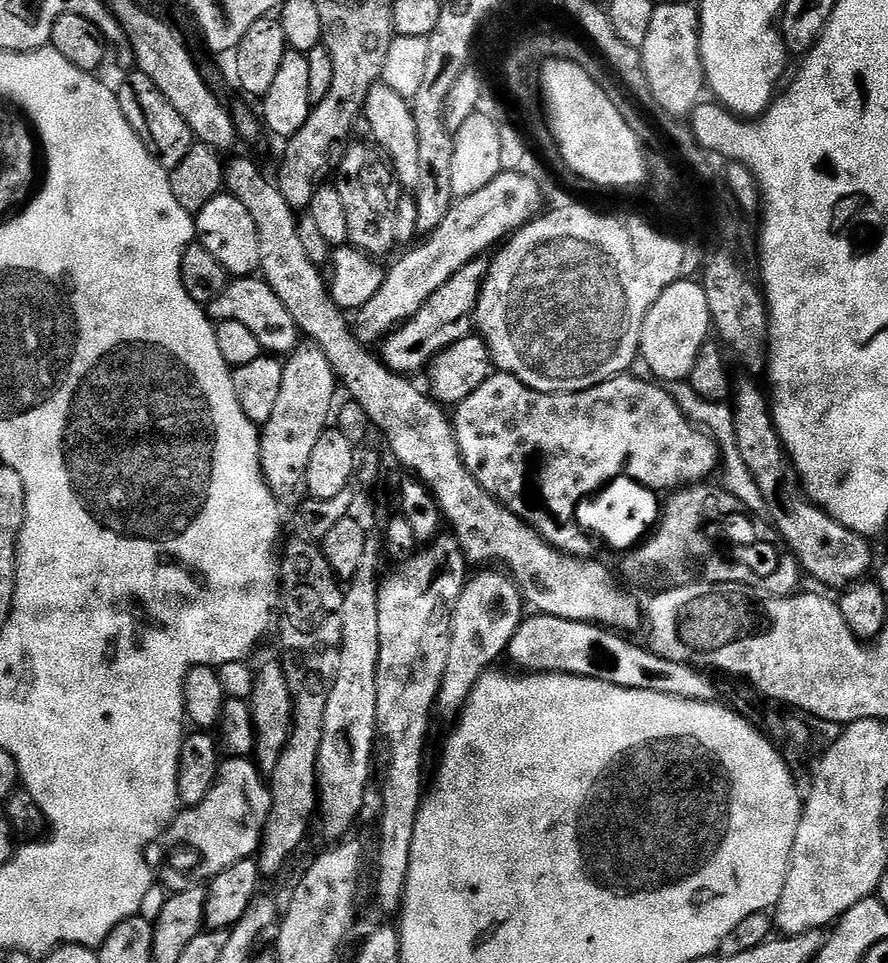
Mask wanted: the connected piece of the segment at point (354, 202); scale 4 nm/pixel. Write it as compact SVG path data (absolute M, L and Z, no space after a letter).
M356 144L353 148L343 149L344 157L340 160L334 186L342 198L342 210L346 210L348 244L357 252L381 258L394 248L392 227L398 196L392 191L398 188L398 181L379 147L368 144Z

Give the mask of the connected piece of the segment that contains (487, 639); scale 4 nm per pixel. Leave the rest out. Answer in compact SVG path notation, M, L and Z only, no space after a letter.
M480 570L476 577L465 583L458 602L452 608L452 633L450 654L446 658L446 672L436 695L439 715L455 717L468 699L472 687L480 677L493 667L499 656L503 657L514 638L520 621L525 619L526 601L516 581L503 571Z

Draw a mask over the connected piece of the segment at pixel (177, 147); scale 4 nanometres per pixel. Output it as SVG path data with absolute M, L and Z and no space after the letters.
M132 70L132 73L121 82L120 88L115 89L115 93L116 102L126 122L130 122L130 126L138 134L148 153L165 170L176 168L178 162L182 162L182 158L192 149L194 137L190 128L186 126L186 122L182 122L182 116L174 110L174 106L166 102L158 86L154 86L154 82L146 78L146 74Z

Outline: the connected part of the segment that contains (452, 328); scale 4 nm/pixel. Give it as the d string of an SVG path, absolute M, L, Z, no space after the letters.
M477 258L462 266L447 282L414 314L412 319L405 320L398 328L393 328L384 337L378 348L378 355L391 372L413 374L425 367L446 346L462 338L473 335L474 313L477 298L480 296L480 285L488 275L489 261Z

